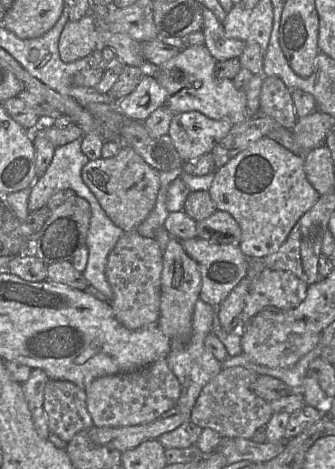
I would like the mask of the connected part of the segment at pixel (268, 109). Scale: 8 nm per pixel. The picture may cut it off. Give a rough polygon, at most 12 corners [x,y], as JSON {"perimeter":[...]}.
{"perimeter":[[263,77],[260,113],[292,129],[298,118],[289,90]]}

